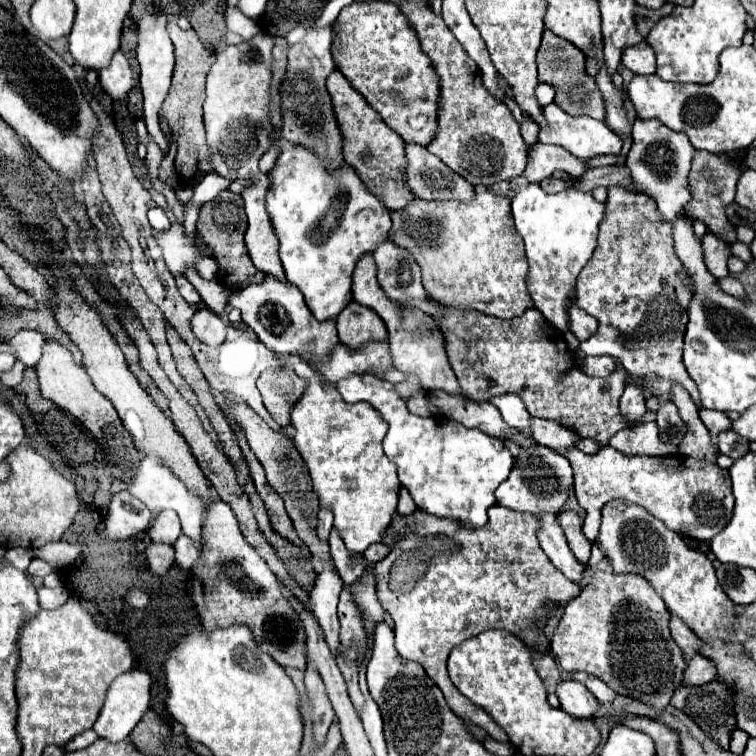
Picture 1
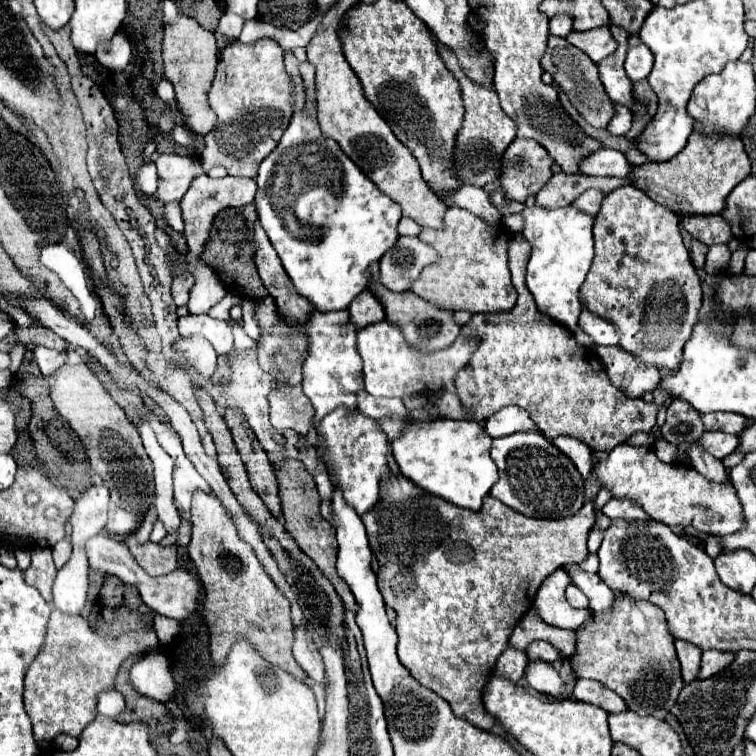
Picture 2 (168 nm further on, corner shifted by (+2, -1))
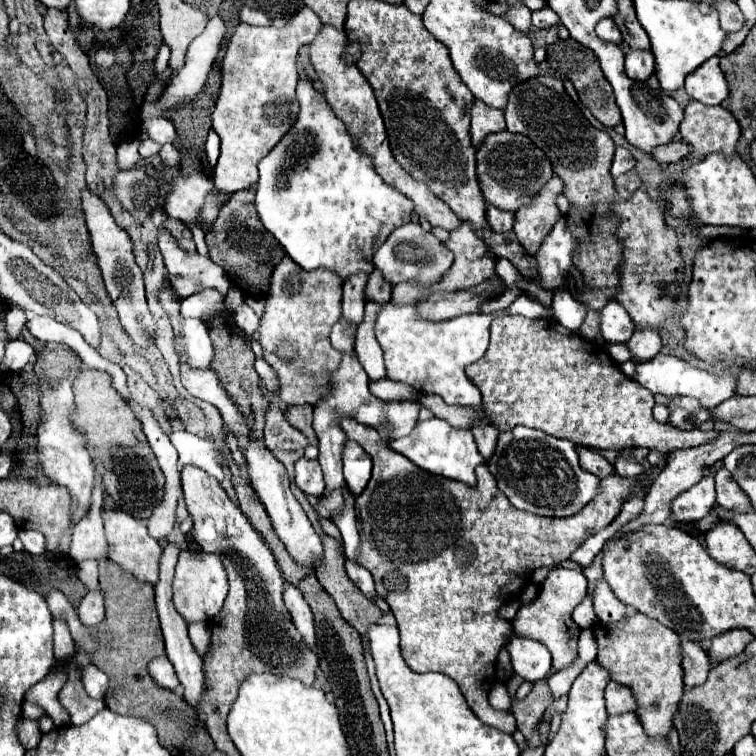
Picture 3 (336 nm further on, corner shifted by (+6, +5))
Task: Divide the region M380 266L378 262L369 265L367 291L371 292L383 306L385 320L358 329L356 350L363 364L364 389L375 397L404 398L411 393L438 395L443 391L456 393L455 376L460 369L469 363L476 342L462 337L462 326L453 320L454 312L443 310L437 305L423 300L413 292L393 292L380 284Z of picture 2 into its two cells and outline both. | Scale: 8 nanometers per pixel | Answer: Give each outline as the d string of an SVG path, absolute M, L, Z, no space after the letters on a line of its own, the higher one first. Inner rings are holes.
M378 262L369 265L368 271L370 276L366 289L383 306L385 321L399 326L409 347L422 355L431 355L447 350L447 347L452 346L462 331L462 326L453 320L454 312L443 310L439 306L423 300L420 296L416 296L413 292L397 293L385 288L385 286L380 284L379 270Z
M376 322L358 329L356 350L363 364L364 389L375 397L404 398L411 393L438 395L443 391L456 393L455 376L469 363L476 342L460 335L447 350L429 354L420 354L411 349L398 325Z

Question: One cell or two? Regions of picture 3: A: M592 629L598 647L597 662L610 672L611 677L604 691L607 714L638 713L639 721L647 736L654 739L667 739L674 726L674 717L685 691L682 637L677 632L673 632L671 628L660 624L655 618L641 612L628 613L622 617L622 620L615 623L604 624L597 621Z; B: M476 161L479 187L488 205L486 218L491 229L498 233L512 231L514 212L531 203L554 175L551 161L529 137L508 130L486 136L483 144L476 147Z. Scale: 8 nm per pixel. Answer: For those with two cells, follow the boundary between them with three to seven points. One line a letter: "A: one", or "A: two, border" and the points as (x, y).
A: two, border (611, 680), (622, 683), (630, 689), (636, 700), (638, 712)
B: two, border (488, 205), (494, 205), (513, 213)

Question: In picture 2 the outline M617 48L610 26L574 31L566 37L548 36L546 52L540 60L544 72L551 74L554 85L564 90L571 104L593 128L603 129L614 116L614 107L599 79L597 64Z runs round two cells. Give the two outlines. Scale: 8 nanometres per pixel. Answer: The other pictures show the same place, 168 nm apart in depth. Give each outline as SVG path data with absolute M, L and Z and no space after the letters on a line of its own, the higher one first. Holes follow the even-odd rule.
M601 26L587 31L574 31L565 38L569 44L587 54L596 65L613 54L617 48L610 26Z
M549 35L546 52L541 57L540 66L544 72L551 74L554 85L565 91L564 93L567 94L571 104L587 123L597 129L603 129L609 125L609 121L614 116L614 107L599 79L596 64L587 54L569 44L565 37Z

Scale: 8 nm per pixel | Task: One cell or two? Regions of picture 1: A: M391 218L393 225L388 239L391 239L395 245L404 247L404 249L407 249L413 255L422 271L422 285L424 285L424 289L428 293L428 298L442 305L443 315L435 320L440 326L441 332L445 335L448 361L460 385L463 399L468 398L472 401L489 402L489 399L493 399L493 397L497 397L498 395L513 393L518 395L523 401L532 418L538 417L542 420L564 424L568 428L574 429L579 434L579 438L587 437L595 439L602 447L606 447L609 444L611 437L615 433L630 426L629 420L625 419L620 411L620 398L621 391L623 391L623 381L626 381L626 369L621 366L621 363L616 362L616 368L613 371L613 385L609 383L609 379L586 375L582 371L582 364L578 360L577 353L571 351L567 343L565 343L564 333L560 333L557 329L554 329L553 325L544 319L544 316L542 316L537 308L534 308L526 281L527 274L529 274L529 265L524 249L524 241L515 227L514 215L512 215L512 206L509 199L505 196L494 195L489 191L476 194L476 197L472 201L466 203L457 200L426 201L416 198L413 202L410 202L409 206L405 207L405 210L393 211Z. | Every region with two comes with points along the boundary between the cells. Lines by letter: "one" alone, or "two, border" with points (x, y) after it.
A: two, border (442, 306), (474, 309), (499, 318), (519, 316), (527, 308), (533, 307)

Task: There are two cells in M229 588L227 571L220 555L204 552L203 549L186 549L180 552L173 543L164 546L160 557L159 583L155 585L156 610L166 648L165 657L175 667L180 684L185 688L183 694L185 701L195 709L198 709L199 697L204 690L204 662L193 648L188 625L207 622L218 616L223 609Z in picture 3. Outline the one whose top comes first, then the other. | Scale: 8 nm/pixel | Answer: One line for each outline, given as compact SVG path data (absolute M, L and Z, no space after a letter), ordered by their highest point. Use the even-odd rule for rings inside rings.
M167 543L164 546L163 553L160 557L160 577L159 583L155 585L155 602L158 618L160 621L160 628L164 638L166 655L165 657L171 661L171 665L175 667L176 675L180 680L180 684L185 688L183 697L191 707L198 709L199 697L201 697L205 678L203 675L203 660L199 657L198 652L193 648L193 643L189 638L188 625L183 620L183 617L178 614L175 609L172 597L172 581L174 577L174 570L177 565L178 554L180 550L173 544Z
M183 550L178 554L177 565L171 583L175 609L187 625L196 622L207 622L218 616L223 609L224 600L230 588L222 558L215 553L201 550Z

